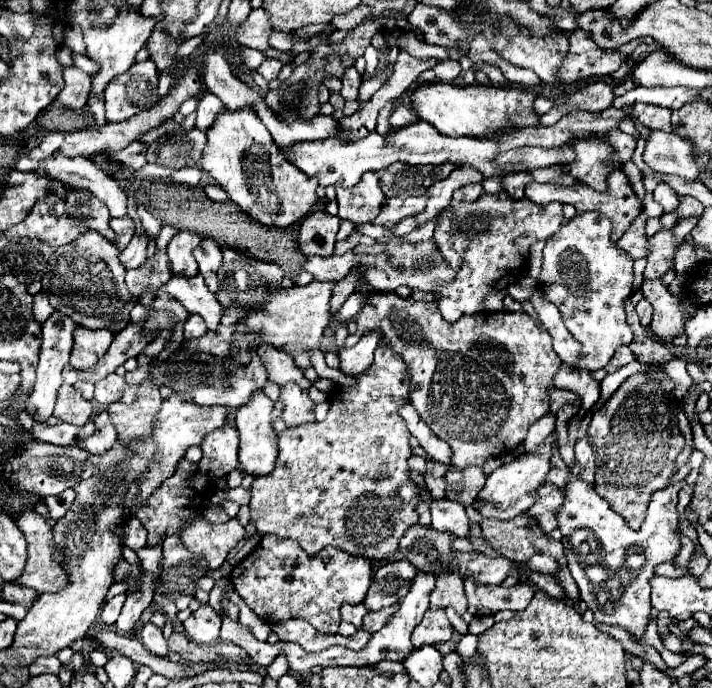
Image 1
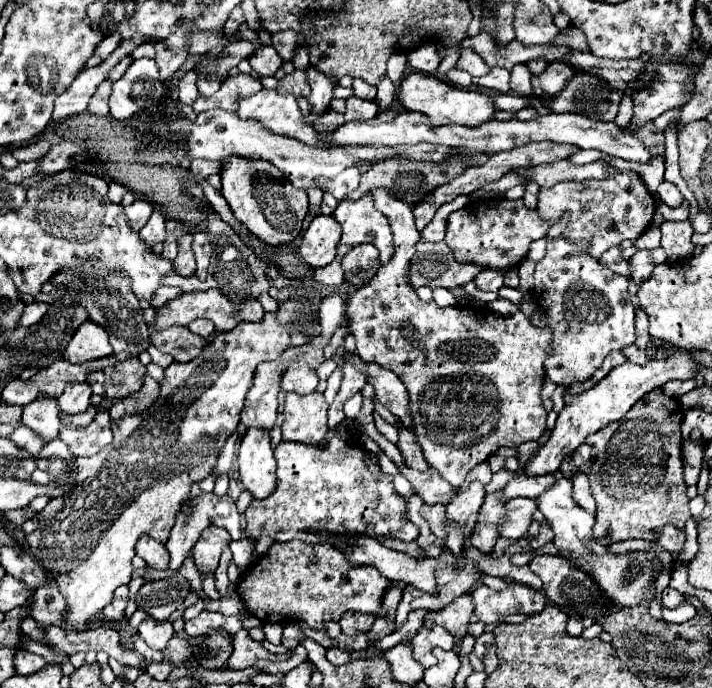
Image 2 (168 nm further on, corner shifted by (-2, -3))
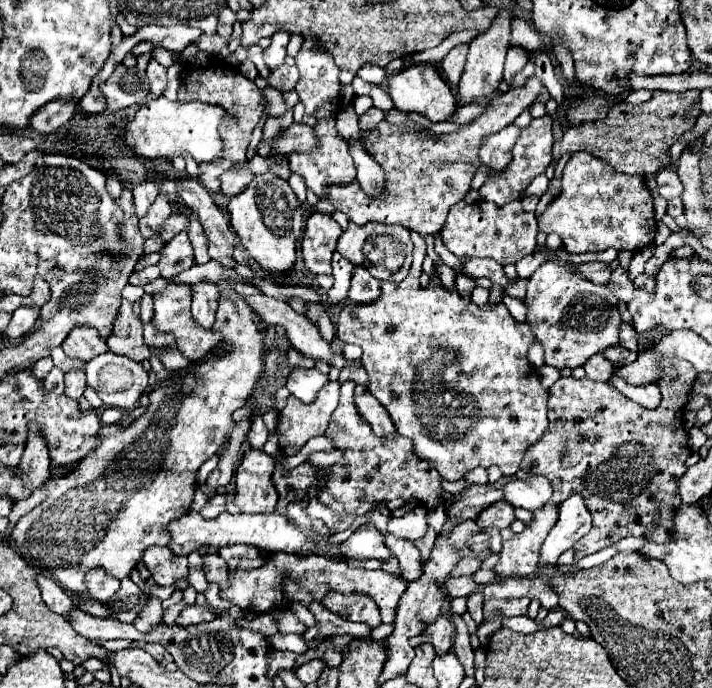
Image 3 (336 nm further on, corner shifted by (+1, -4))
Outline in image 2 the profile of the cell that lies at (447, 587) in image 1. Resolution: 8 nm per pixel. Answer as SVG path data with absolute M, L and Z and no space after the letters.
M462 595L454 603L446 605L442 611L434 611L426 615L426 627L442 625L456 639L462 639L468 633L470 615L474 611L472 595Z

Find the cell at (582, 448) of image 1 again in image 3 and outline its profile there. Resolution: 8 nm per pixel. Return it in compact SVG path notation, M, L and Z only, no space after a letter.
M581 494L569 496L559 506L559 520L549 532L541 548L541 564L557 564L559 554L573 548L573 544L591 530L591 514L583 504Z

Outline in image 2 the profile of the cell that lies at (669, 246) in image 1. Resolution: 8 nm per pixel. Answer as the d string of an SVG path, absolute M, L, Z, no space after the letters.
M638 251L638 253L634 253L630 259L630 267L632 267L632 279L636 281L636 283L640 283L640 281L644 281L646 277L650 277L650 273L652 273L652 269L654 269L654 265L650 263L650 251Z

